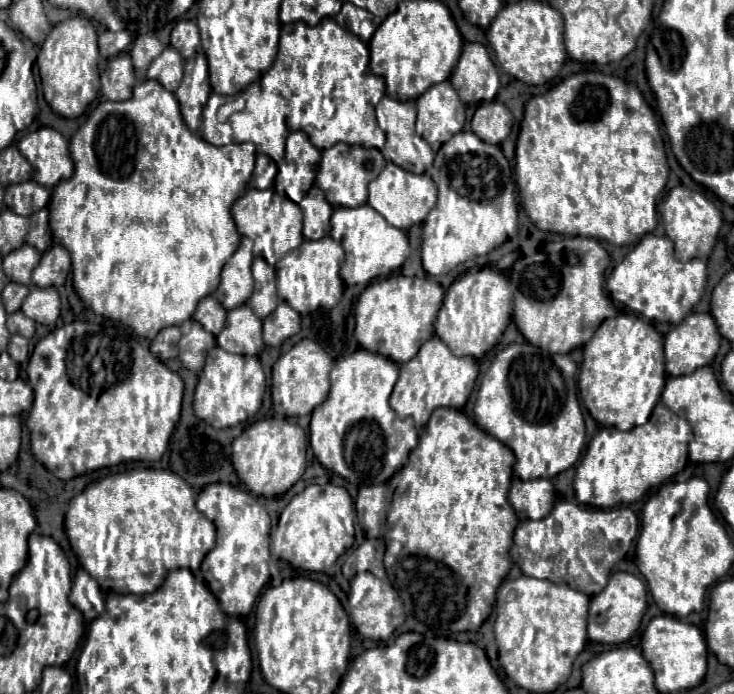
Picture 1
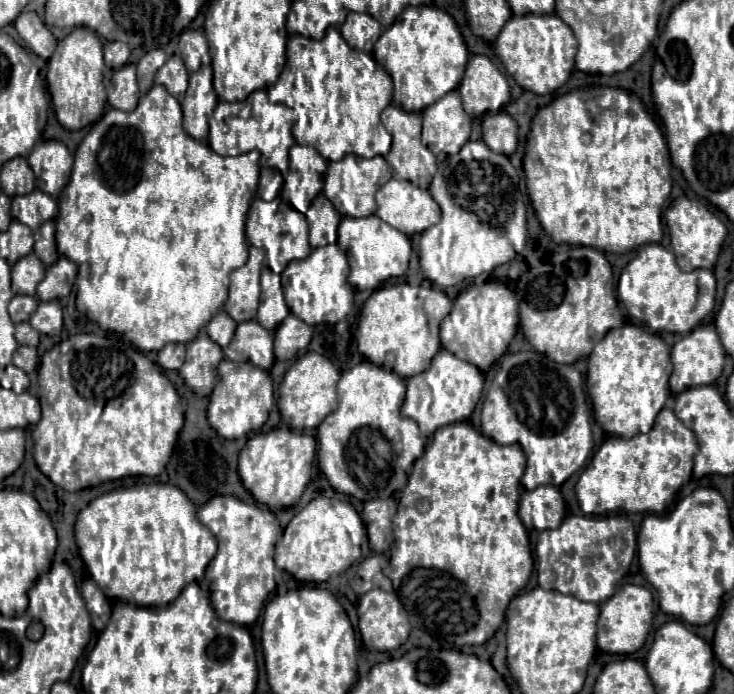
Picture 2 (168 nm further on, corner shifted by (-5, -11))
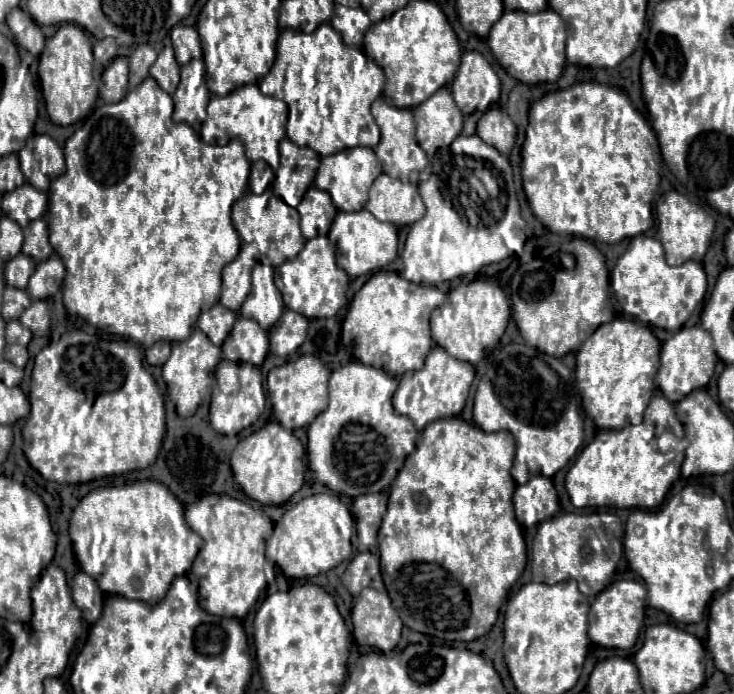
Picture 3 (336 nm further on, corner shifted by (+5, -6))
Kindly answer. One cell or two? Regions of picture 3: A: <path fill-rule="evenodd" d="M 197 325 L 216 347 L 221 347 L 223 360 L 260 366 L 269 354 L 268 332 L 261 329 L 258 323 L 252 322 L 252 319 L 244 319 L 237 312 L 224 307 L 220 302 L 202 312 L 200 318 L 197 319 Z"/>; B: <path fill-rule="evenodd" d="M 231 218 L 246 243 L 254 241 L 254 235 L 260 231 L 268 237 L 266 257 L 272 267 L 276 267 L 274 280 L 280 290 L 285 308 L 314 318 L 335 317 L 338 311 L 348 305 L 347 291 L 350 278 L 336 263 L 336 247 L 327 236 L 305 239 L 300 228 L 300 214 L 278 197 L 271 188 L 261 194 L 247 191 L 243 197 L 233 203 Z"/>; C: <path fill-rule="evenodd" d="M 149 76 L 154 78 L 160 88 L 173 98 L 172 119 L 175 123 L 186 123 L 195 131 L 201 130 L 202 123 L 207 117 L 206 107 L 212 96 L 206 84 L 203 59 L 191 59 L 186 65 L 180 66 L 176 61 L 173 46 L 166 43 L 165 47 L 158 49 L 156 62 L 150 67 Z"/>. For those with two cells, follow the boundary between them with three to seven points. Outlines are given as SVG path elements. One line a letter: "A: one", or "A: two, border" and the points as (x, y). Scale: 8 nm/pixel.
A: two, border (239, 316), (222, 341), (221, 346)
B: two, border (306, 240), (292, 258), (285, 260), (276, 267)
C: two, border (181, 66), (178, 86), (170, 95)

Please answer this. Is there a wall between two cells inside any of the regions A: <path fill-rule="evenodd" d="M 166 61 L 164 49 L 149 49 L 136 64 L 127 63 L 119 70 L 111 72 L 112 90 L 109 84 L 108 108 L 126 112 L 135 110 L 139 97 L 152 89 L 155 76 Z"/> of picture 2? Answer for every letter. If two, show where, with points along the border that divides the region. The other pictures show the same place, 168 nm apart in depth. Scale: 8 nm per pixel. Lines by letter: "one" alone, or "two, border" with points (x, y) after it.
A: two, border (135, 64), (136, 81), (140, 95)

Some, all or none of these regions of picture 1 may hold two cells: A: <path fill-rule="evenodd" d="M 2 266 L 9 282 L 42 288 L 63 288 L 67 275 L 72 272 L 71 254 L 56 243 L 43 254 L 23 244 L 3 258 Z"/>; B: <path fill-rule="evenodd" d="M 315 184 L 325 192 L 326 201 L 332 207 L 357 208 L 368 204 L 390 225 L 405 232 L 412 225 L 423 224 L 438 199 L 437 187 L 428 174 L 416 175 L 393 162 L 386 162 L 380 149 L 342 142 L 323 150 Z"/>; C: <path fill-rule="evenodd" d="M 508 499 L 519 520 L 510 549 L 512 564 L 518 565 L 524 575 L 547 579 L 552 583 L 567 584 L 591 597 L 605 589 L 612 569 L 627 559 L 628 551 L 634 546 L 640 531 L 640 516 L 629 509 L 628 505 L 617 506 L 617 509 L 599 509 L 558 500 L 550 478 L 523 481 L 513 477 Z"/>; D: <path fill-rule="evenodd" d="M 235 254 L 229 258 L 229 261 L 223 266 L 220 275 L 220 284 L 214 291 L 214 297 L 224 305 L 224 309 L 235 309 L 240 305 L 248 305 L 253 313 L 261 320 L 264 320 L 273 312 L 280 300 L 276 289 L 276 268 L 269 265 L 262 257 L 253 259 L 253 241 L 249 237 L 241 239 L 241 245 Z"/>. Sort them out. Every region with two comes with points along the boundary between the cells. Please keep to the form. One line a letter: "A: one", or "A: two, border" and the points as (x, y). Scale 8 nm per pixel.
A: two, border (42, 254), (39, 262), (32, 270), (32, 285)
B: two, border (386, 162), (380, 173), (367, 185), (367, 203)
C: two, border (557, 499), (545, 516), (538, 519), (525, 518), (519, 521)
D: two, border (254, 259), (251, 263), (253, 290), (245, 301), (246, 303)

